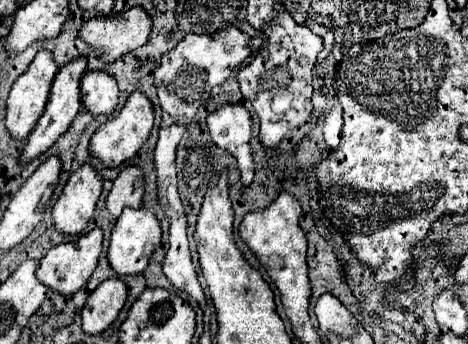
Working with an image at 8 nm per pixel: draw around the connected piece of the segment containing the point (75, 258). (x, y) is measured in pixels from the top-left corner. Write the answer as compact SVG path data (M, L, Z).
M94 228L88 234L80 236L76 242L64 242L64 244L58 244L58 246L50 248L48 254L40 262L40 268L38 268L36 276L40 280L44 280L44 284L50 290L56 290L60 294L74 294L76 290L80 290L88 282L88 278L96 270L100 252L102 252L102 230Z

